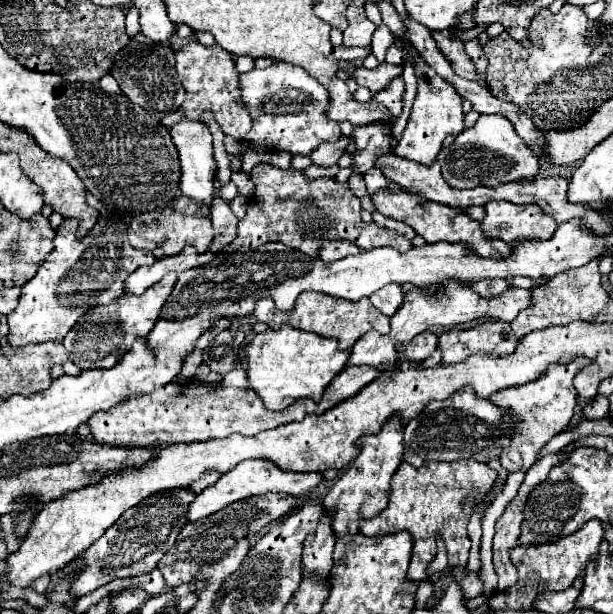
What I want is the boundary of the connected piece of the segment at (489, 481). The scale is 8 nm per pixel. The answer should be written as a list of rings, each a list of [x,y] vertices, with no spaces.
[[[400,463],[394,473],[390,485],[398,485],[390,489],[388,507],[380,511],[378,519],[368,519],[362,523],[360,533],[366,537],[382,537],[390,533],[408,531],[412,535],[412,559],[408,567],[408,581],[414,583],[434,583],[434,575],[428,573],[428,563],[436,555],[436,539],[442,537],[448,549],[448,563],[452,567],[466,567],[470,537],[468,537],[468,521],[470,515],[484,495],[488,495],[494,487],[496,471],[486,463],[424,463],[422,467],[412,467],[410,463]]]

